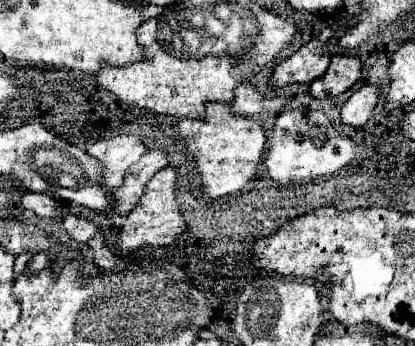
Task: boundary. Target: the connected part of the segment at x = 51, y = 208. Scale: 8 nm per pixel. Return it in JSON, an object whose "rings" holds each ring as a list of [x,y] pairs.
{"rings":[[[23,193],[21,205],[23,209],[29,209],[39,217],[49,217],[49,219],[59,217],[59,203],[43,193]]]}

